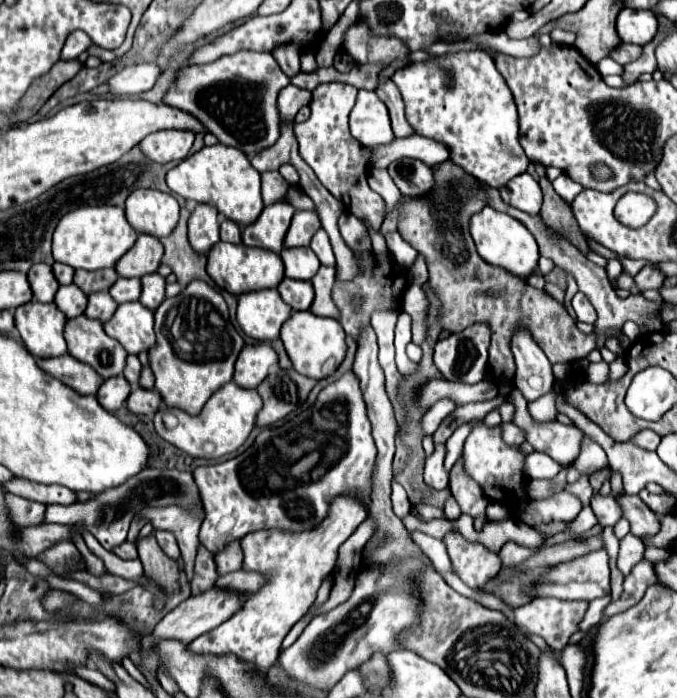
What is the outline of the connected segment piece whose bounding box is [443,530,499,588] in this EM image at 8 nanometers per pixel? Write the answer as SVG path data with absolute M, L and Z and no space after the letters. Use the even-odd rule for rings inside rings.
M451 530L443 542L447 544L453 570L467 586L477 588L499 574L499 556L489 552L483 544L467 542L457 530Z

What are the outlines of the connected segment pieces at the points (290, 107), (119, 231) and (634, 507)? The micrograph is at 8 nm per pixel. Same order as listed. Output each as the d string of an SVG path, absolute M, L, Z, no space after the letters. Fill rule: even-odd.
M287 84L277 98L277 108L279 108L279 120L285 122L285 118L295 118L299 108L307 106L311 102L311 92L297 88L293 84Z
M81 206L65 214L53 232L53 258L73 268L111 268L135 244L137 232L125 218L121 206Z
M623 494L617 500L623 508L623 516L631 524L631 534L635 534L643 540L643 544L647 544L647 538L659 532L659 516L653 510L649 510L649 506L645 506L645 502L641 502L639 496Z

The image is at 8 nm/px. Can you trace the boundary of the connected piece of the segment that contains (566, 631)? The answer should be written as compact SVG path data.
M535 598L531 604L525 604L515 610L515 624L525 628L529 634L541 636L553 650L563 650L571 636L579 630L579 624L587 612L587 602L571 602L559 598Z

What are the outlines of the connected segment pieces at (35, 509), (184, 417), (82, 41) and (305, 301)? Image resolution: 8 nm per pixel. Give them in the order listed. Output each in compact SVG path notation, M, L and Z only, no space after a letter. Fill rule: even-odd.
M7 496L7 510L11 512L13 520L17 520L17 526L37 526L43 522L45 518L45 506L37 504L37 502L29 502L25 498Z
M227 382L209 398L209 402L203 406L203 410L197 416L189 416L179 408L161 406L155 414L155 430L163 440L177 446L179 450L183 450L189 456L221 458L225 454L235 452L247 440L249 432L255 426L255 418L257 418L257 412L261 410L261 406L263 406L263 400L257 394L257 390L245 390L245 388L237 386L235 382ZM165 414L175 416L177 426L169 428L165 424Z
M77 30L77 32L71 32L65 46L63 46L63 52L61 52L61 58L63 60L73 60L77 58L81 52L85 52L89 46L89 38L85 36L85 32Z
M283 278L279 284L279 294L293 310L309 310L313 302L313 286L311 282L297 282L293 278Z

